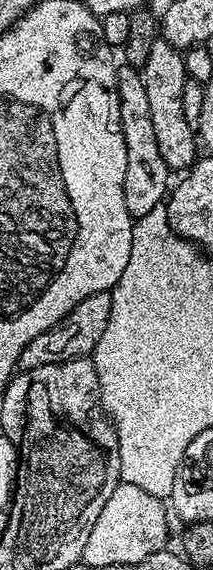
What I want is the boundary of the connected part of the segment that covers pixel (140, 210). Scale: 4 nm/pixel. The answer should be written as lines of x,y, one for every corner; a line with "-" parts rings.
128,65
117,72
117,101
115,115
127,145
127,173
123,181
123,205
134,221
142,219
151,209
162,206
170,190
171,172
159,153
155,142
155,129
151,126
151,108
147,102
147,89
143,89
140,70

